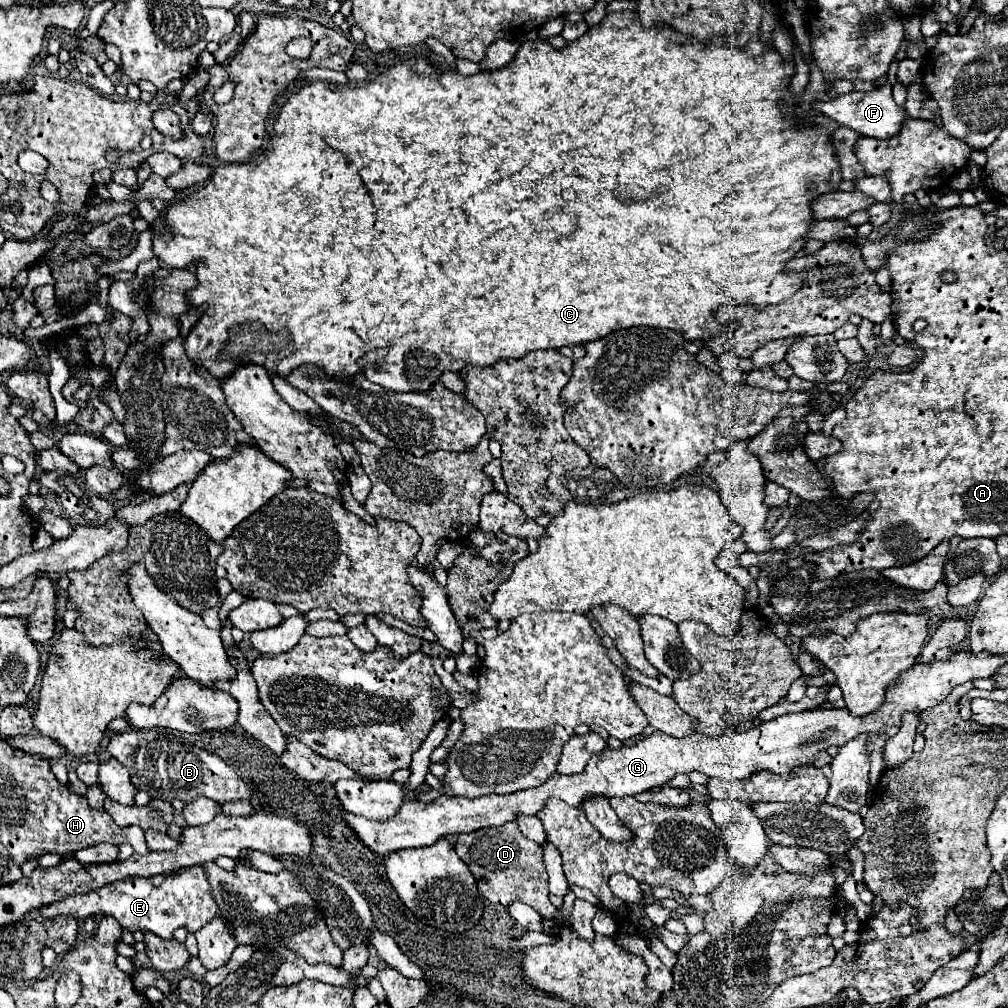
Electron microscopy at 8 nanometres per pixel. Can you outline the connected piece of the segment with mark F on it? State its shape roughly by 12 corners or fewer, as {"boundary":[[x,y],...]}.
{"boundary":[[898,60],[888,81],[812,107],[860,135],[886,139],[906,119],[892,99]]}

